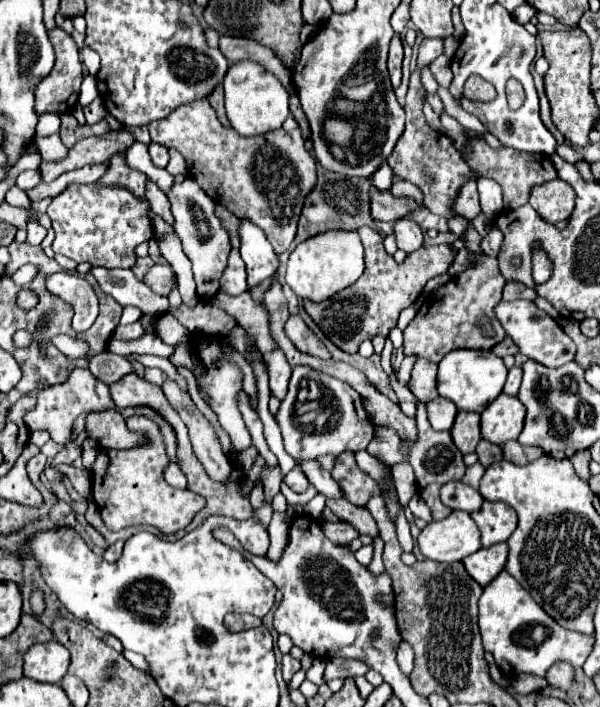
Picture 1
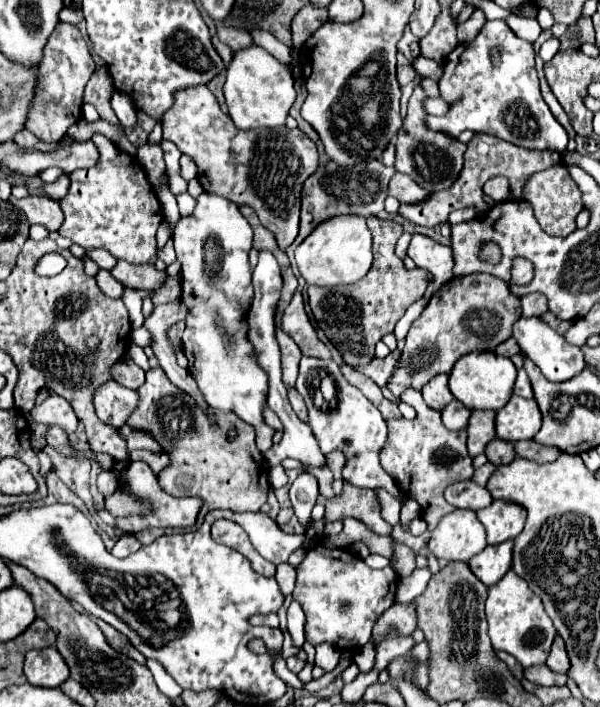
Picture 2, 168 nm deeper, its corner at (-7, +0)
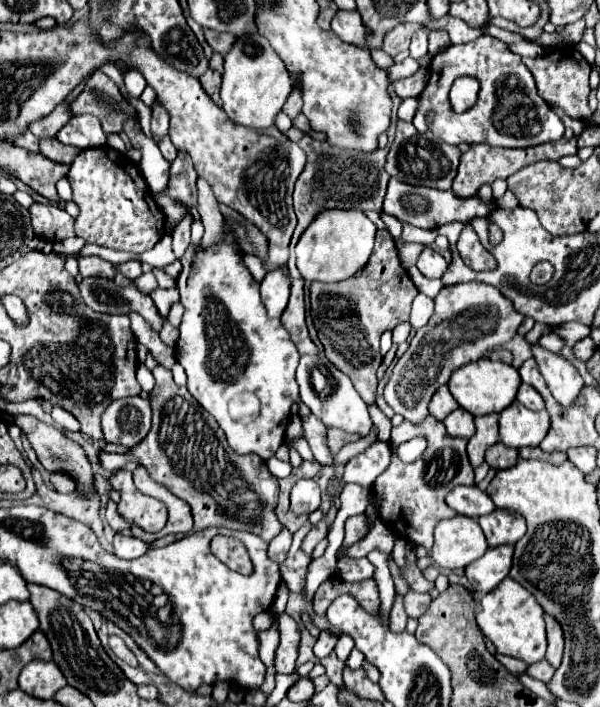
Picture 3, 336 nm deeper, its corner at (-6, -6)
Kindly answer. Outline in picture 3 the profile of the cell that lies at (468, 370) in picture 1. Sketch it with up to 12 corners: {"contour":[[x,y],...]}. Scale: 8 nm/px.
{"contour":[[484,357],[456,369],[448,387],[472,415],[504,411],[522,379]]}

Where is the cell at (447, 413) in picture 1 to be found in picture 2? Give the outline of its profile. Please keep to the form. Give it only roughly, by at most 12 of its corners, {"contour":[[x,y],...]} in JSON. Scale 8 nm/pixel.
{"contour":[[457,399],[441,411],[447,429],[467,427],[471,411]]}

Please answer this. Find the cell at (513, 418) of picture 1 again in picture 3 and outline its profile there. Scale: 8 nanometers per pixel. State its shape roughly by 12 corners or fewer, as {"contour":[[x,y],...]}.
{"contour":[[518,401],[500,413],[500,441],[536,447],[550,429],[548,411]]}

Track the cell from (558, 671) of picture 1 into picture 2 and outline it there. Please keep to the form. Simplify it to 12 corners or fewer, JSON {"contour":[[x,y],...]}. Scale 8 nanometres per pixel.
{"contour":[[557,635],[547,667],[567,673],[571,663],[563,639]]}

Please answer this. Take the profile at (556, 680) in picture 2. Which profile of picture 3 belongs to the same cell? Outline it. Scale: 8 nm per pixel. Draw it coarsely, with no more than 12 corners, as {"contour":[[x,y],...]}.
{"contour":[[546,659],[528,665],[526,673],[542,683],[554,675],[554,667]]}

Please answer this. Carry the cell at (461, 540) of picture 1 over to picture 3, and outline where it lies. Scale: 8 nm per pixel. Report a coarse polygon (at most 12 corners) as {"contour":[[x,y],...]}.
{"contour":[[456,515],[436,525],[430,557],[464,569],[482,557],[478,521]]}

